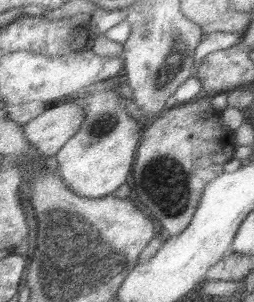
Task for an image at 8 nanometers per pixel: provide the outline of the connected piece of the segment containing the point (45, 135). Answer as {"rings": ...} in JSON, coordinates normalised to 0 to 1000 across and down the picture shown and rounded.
{"rings":[[[256,341],[193,354],[169,381],[98,414],[98,447],[154,507],[224,520],[248,487],[319,434],[335,407],[335,361],[319,341]]]}

